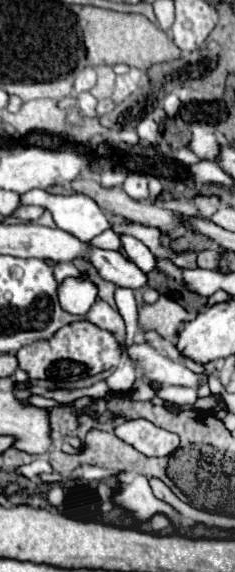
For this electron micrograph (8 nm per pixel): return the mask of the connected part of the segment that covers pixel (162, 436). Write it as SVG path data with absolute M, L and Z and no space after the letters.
M131 420L131 422L123 422L115 434L121 440L135 440L139 444L167 444L167 456L179 446L179 436L163 430L147 420Z

